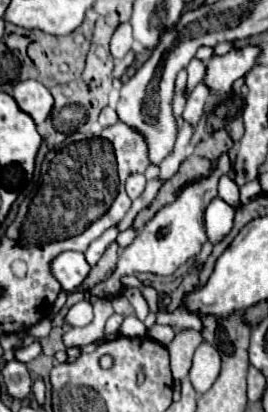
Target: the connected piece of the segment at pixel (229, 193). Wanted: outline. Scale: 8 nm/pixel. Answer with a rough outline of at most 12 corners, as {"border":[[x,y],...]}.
{"border":[[233,178],[219,180],[219,198],[239,206],[239,186]]}

